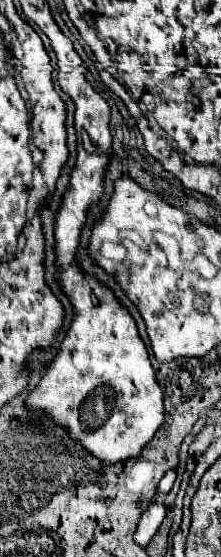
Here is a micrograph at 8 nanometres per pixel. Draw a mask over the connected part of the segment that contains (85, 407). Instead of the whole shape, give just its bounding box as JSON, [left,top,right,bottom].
[30,65,164,463]

